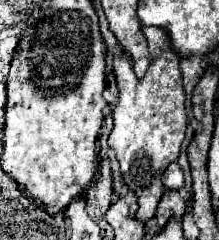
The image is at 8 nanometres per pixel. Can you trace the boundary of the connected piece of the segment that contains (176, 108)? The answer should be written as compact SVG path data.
M142 26L142 32L150 50L150 66L144 78L136 78L126 54L114 58L114 74L120 90L118 106L112 112L114 128L108 138L108 146L116 152L120 172L128 190L138 196L138 220L148 224L158 208L158 200L164 192L162 172L170 162L180 156L180 146L186 134L186 108L184 88L180 84L180 58L168 46L168 38L160 28Z

